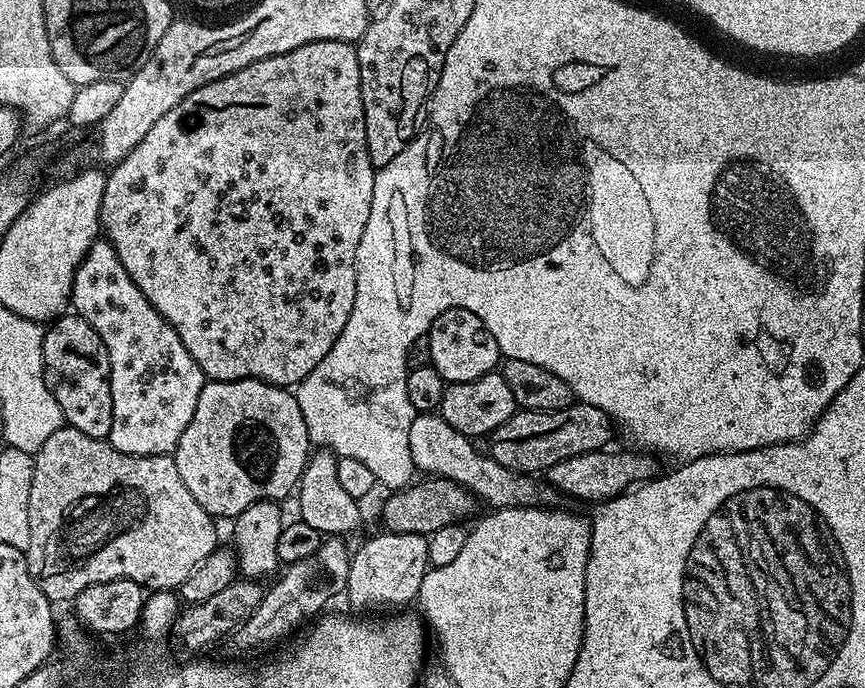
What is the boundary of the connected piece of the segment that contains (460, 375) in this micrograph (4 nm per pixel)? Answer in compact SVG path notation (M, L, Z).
M451 308L438 314L427 336L430 340L432 368L438 370L438 374L442 374L448 384L482 378L482 374L497 371L501 363L502 357L494 334L482 326L482 318L478 318L478 314L470 314L470 310L465 308Z

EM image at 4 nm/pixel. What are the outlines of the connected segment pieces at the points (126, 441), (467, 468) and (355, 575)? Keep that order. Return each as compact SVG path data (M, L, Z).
M97 239L78 266L70 304L75 315L94 326L110 358L112 425L108 443L122 450L122 454L135 456L175 453L182 430L194 418L194 406L198 406L198 394L202 394L206 377L174 326L134 286L107 239Z
M417 413L409 433L410 452L416 468L430 476L446 477L462 485L493 509L497 508L557 508L565 503L563 493L537 475L510 470L487 453L482 454L471 437L450 426L437 413Z
M383 531L366 539L352 552L347 576L346 600L356 608L398 606L402 608L419 597L422 578L430 567L428 537L416 533Z

